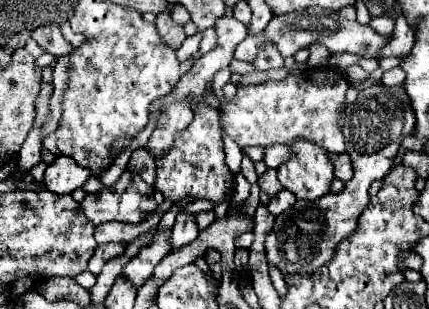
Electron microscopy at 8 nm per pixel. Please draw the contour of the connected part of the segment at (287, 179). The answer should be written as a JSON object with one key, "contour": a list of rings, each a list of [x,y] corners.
{"contour":[[[297,137],[297,141],[291,143],[291,151],[293,151],[293,159],[287,159],[279,169],[277,169],[277,177],[281,181],[281,185],[285,189],[289,189],[291,193],[297,195],[297,199],[319,199],[321,195],[329,193],[329,183],[333,181],[333,165],[329,163],[329,155],[323,147],[317,147],[317,143],[305,139],[305,137]]]}

